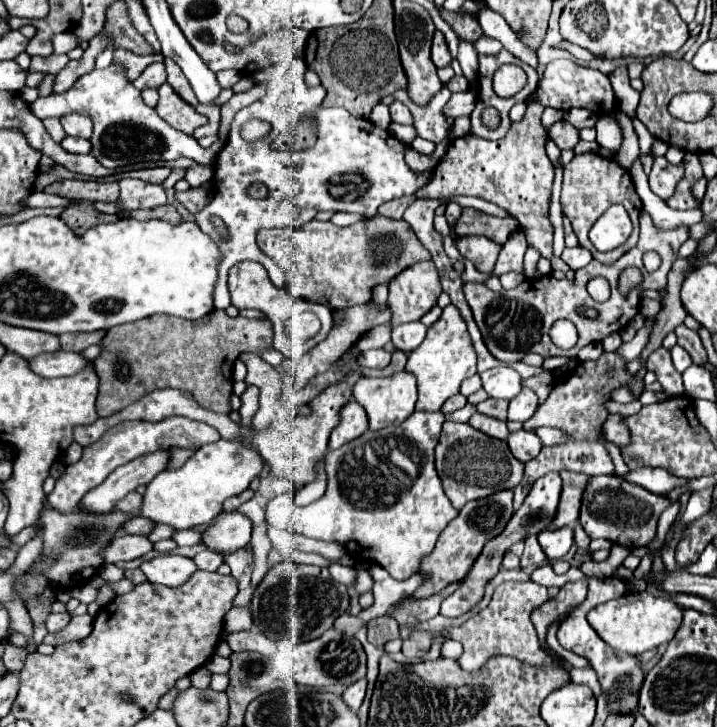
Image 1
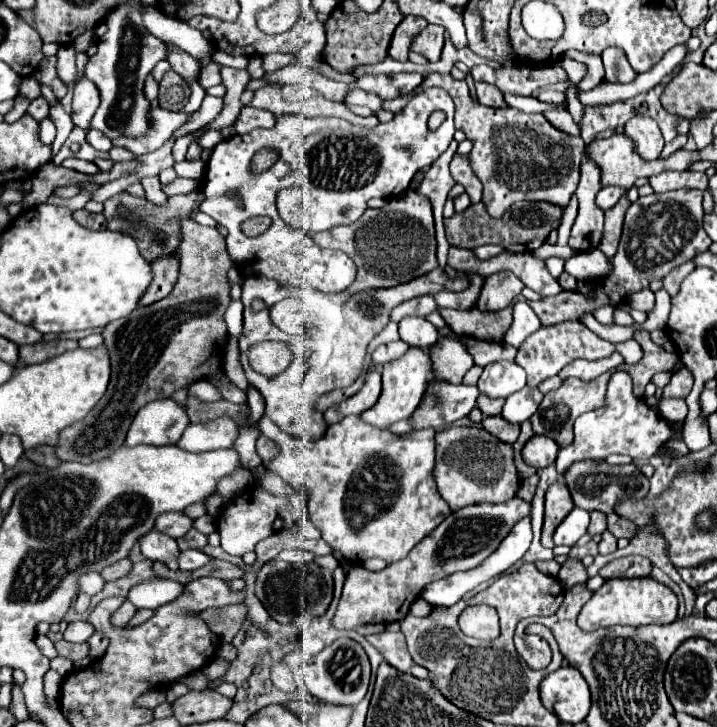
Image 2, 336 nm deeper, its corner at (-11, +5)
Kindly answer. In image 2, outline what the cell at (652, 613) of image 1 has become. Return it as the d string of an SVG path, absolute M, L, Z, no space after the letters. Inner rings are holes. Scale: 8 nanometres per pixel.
M609 578L593 592L591 600L579 614L581 630L597 630L607 626L645 626L645 624L669 624L677 618L677 596L665 584L647 578Z

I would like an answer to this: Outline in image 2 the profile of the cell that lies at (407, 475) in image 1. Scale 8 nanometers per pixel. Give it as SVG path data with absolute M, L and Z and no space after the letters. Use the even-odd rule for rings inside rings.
M263 416L257 426L279 448L279 454L267 462L265 468L281 476L293 488L305 488L309 492L311 522L321 532L323 540L351 562L361 564L373 556L383 558L389 564L397 562L451 514L451 508L439 496L431 476L435 466L435 432L431 432L431 428L409 432L399 438L363 422L359 416L347 416L341 422L331 424L319 440L299 440L279 430L277 424L271 424L267 416Z

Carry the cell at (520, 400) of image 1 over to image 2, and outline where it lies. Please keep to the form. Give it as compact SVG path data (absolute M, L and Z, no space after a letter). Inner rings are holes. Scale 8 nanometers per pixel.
M525 386L523 390L519 390L519 392L505 398L501 416L511 424L521 424L521 422L529 420L535 414L541 400L543 400L543 394L539 392L539 388Z

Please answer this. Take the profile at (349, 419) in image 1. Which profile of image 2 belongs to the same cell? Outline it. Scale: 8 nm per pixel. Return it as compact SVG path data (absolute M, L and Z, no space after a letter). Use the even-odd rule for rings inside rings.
M375 368L371 372L365 374L365 384L363 388L349 396L347 400L343 400L341 404L335 404L331 406L327 412L325 412L325 422L327 424L335 424L339 422L343 416L349 416L349 414L361 414L365 412L367 408L371 408L377 398L381 394L381 372Z

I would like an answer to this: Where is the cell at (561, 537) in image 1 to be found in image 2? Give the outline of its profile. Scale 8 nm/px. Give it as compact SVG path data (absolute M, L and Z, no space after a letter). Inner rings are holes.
M573 508L567 514L567 518L557 526L555 536L553 536L555 544L573 546L587 532L587 526L589 526L589 512Z

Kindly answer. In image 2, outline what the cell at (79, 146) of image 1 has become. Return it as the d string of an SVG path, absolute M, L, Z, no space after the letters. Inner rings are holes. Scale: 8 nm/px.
M87 130L87 142L95 148L95 150L103 150L103 152L109 152L111 150L111 140L107 136L103 136L103 132L99 130Z

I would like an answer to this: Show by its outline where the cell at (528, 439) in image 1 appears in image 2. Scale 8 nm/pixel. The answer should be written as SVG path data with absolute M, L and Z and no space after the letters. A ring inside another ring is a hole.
M533 436L523 448L523 460L529 466L545 468L545 466L555 464L557 450L559 450L559 446L555 444L555 440L547 438L547 436Z

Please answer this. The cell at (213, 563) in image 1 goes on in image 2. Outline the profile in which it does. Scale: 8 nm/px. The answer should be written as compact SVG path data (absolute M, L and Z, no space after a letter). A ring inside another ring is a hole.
M185 550L179 554L179 566L181 570L197 570L201 566L205 566L211 558L207 554L203 554L201 550Z

